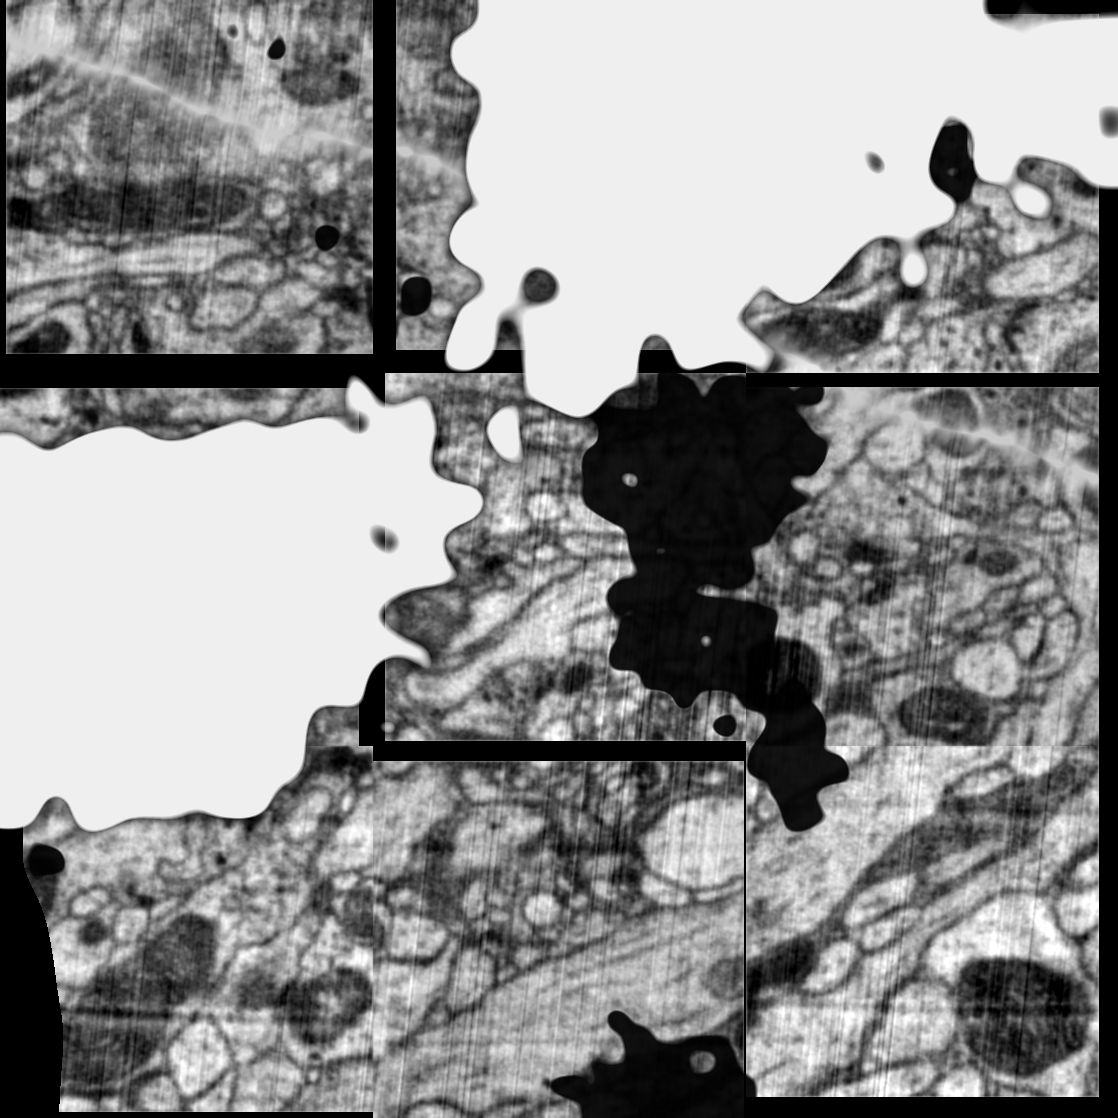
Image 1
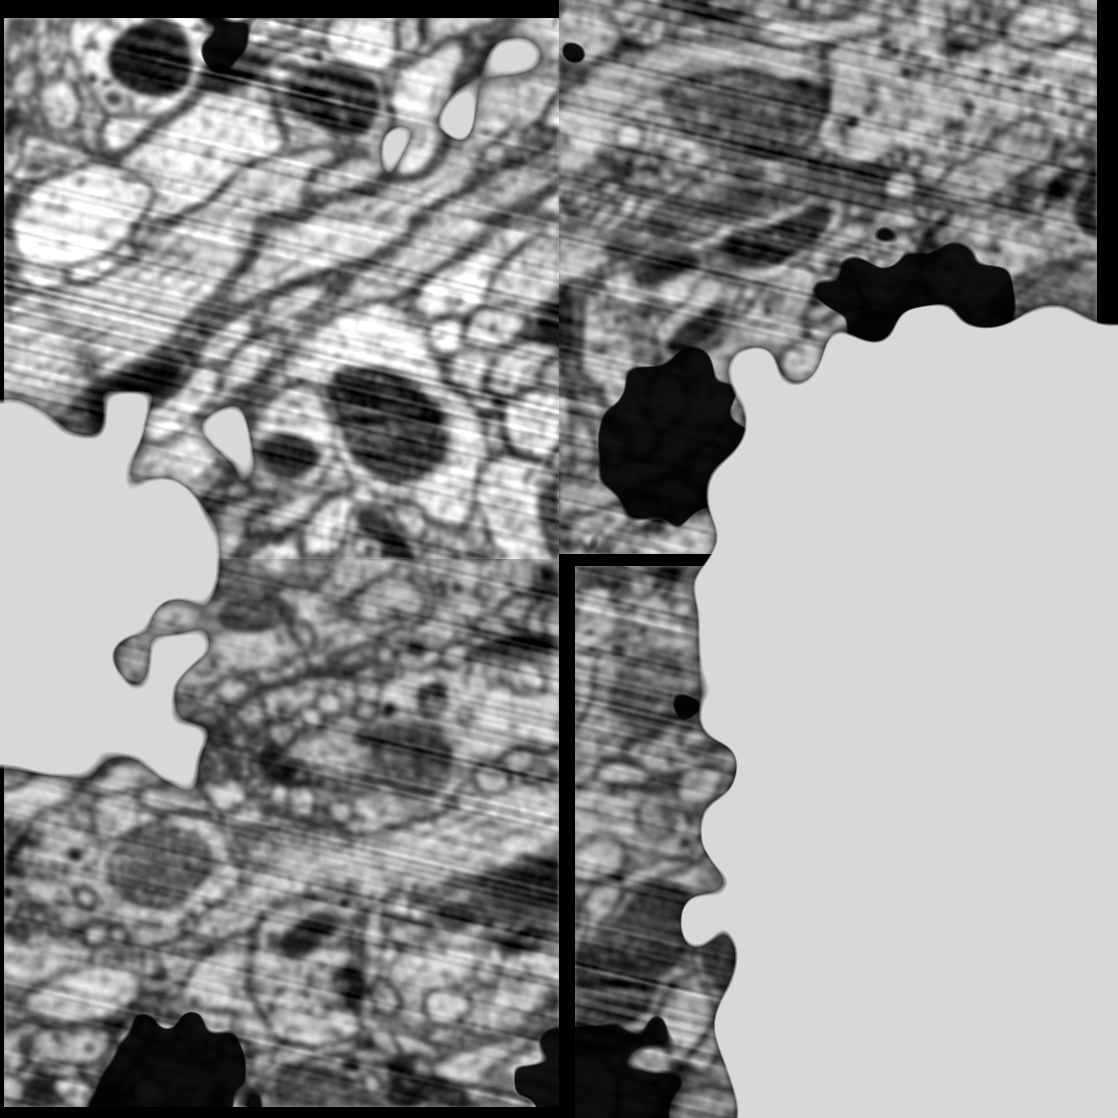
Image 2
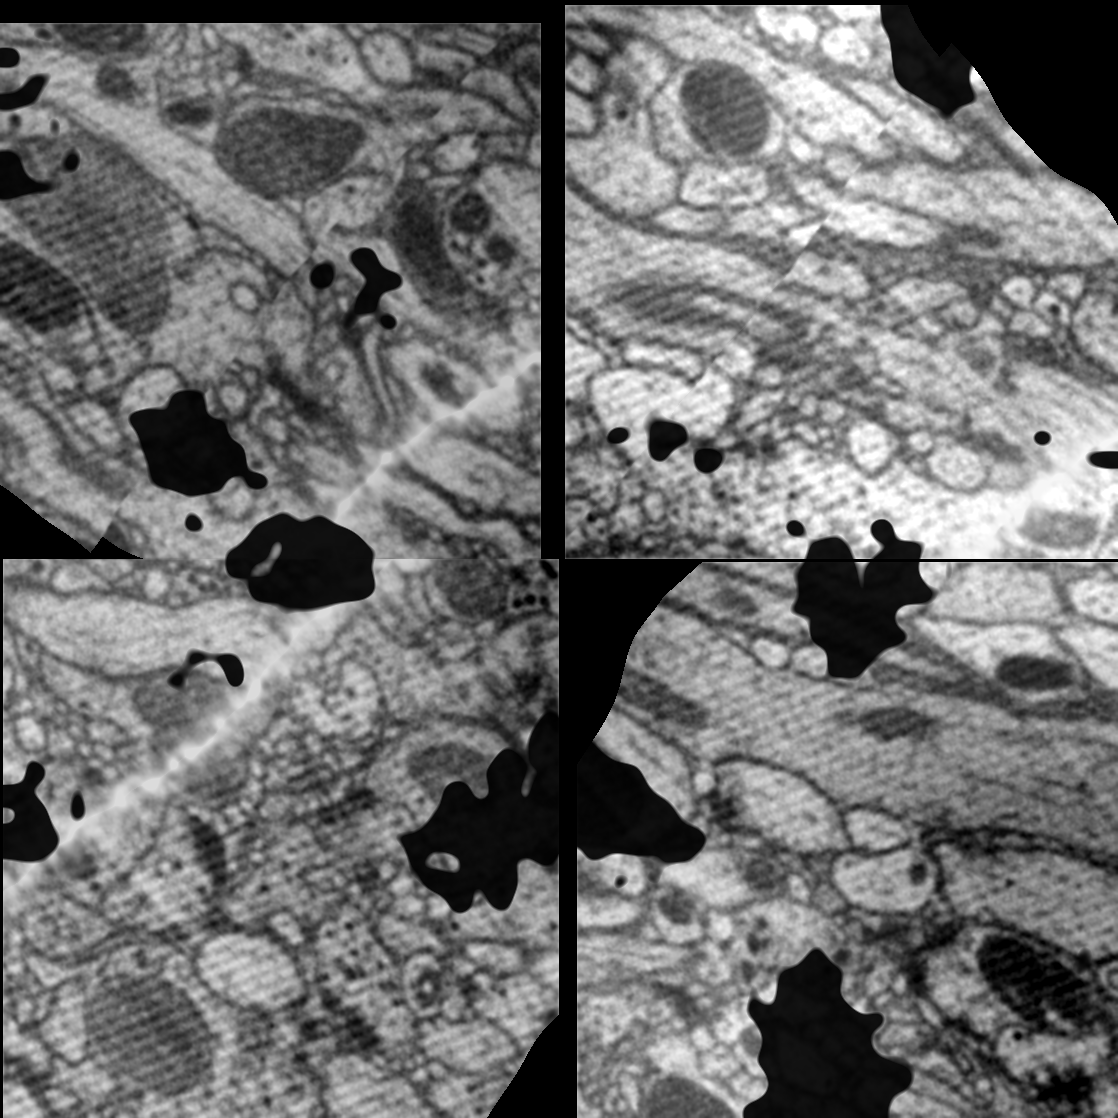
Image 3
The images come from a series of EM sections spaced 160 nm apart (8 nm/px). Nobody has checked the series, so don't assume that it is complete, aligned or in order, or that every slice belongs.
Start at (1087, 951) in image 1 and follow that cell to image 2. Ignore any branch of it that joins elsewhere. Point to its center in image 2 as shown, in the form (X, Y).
(468, 370)

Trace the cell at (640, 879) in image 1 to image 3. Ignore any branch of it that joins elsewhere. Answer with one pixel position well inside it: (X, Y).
(736, 359)

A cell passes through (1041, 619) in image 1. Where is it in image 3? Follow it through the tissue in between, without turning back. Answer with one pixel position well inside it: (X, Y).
(871, 829)

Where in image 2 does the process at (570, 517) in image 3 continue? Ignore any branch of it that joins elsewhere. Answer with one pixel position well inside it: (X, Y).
(59, 102)

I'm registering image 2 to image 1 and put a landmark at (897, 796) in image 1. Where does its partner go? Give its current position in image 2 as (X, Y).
(270, 208)

